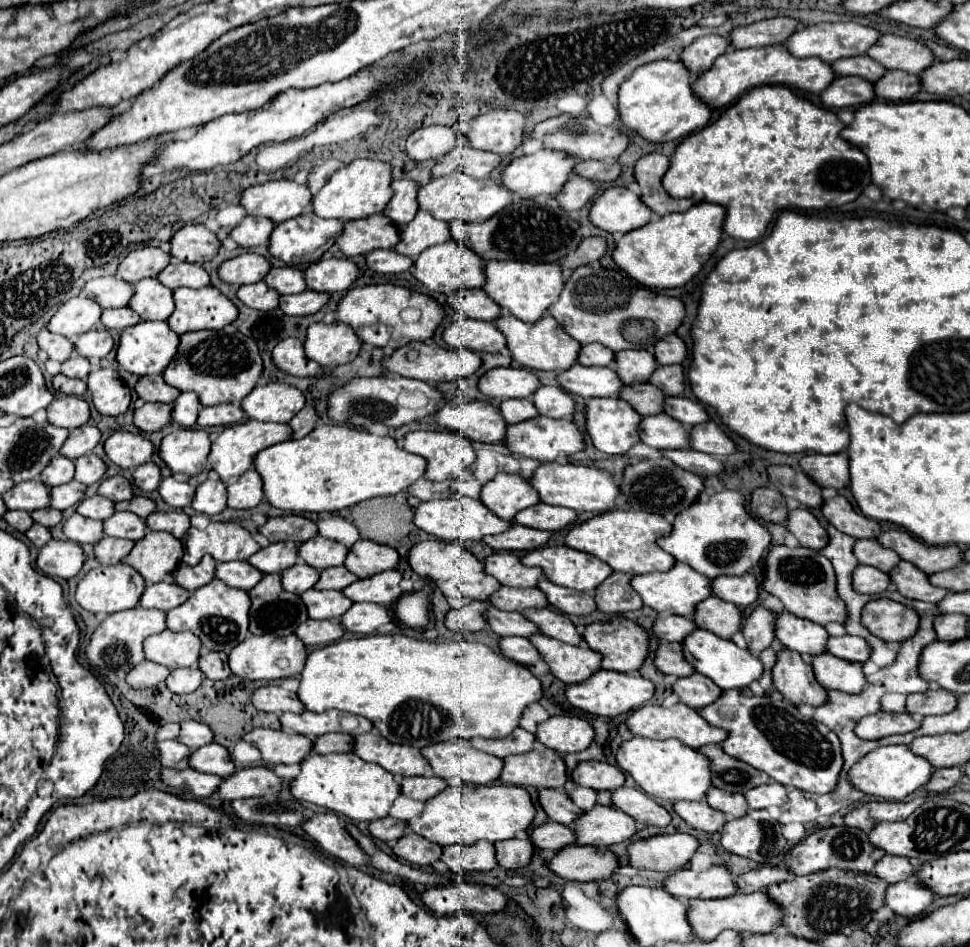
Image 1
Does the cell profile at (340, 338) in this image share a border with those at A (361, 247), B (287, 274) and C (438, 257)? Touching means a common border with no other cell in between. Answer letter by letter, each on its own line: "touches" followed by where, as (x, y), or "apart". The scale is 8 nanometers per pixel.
A: apart
B: apart
C: apart

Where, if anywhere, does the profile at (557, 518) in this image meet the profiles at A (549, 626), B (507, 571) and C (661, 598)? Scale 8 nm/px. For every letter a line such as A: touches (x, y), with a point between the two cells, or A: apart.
A: apart
B: apart
C: apart

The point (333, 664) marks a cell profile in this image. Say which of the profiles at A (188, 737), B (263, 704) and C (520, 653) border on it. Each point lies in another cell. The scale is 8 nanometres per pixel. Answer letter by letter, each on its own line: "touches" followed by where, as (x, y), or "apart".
A: apart
B: touches (299, 701)
C: touches (512, 659)

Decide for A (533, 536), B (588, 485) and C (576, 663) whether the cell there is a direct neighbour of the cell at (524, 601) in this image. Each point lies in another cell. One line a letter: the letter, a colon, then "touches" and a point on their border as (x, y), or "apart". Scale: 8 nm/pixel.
A: apart
B: apart
C: apart

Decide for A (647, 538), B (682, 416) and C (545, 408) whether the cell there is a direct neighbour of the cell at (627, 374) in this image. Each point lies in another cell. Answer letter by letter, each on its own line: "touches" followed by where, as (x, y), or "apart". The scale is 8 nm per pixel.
A: apart
B: apart
C: apart

